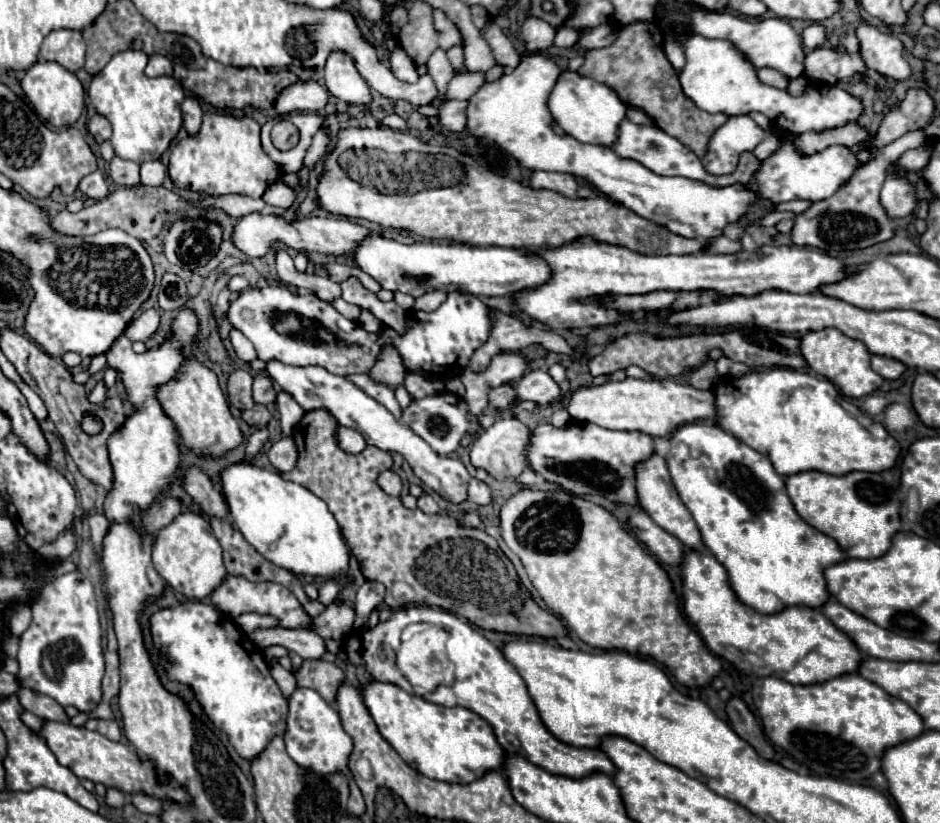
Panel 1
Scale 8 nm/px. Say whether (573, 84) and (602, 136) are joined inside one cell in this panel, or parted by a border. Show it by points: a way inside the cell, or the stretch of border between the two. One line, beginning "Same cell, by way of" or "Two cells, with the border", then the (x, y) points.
Same cell, by way of (565, 92)

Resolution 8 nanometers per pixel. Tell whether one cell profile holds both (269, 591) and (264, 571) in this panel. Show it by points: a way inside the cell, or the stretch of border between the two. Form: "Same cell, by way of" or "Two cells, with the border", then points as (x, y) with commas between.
Two cells, with the border (228, 575), (242, 576), (247, 578), (249, 582), (276, 582), (277, 584), (282, 584), (297, 597), (297, 600), (303, 605), (305, 612), (313, 619)

